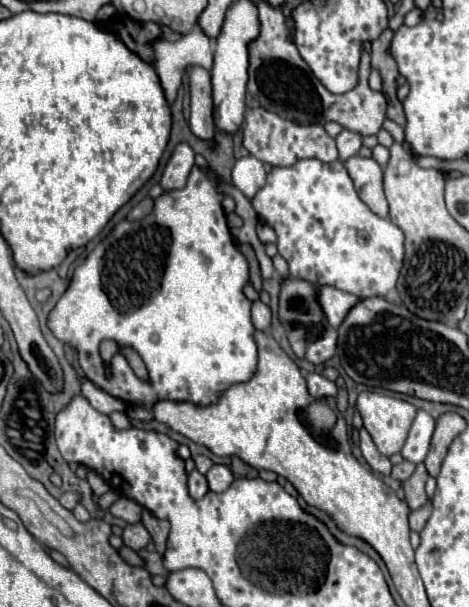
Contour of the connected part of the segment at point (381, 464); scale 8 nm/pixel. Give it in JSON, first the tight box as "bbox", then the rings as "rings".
{"bbox":[359,429,391,475],"rings":[[[361,429],[359,433],[361,433],[361,445],[359,447],[361,447],[361,453],[363,453],[365,461],[369,463],[369,467],[381,475],[389,475],[391,473],[391,461],[377,451],[373,439],[369,437],[369,433],[365,429]]]}

